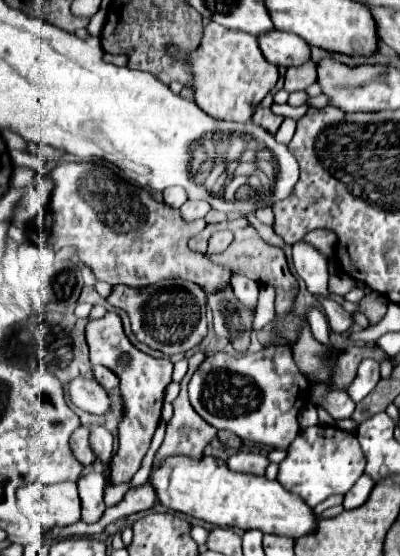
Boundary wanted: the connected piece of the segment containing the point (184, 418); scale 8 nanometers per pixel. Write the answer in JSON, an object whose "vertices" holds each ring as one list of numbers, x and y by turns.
{"vertices":[[194,353,190,359,190,367,188,373,184,375,184,379,180,381,180,395,176,397,176,401,172,403,174,407,174,415,168,421,166,427,166,437,156,453,154,465,164,459,164,457,172,457,172,455,188,455,194,459,200,459,204,455,204,447,210,443,210,439,216,435,216,429,210,427,190,405,188,401,188,381,192,377,192,373,198,369,198,365,204,361,202,353]]}

